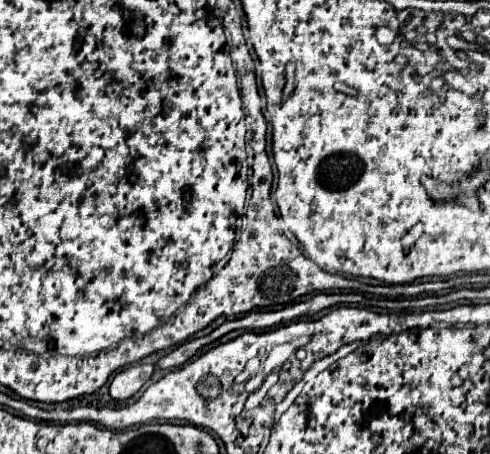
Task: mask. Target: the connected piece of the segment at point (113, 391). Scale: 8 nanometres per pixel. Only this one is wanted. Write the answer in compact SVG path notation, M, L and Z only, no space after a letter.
M134 364L122 372L118 372L110 384L110 396L114 400L128 400L136 394L136 390L140 390L144 386L146 380L150 380L152 376L152 368L156 366L148 366L148 364Z

